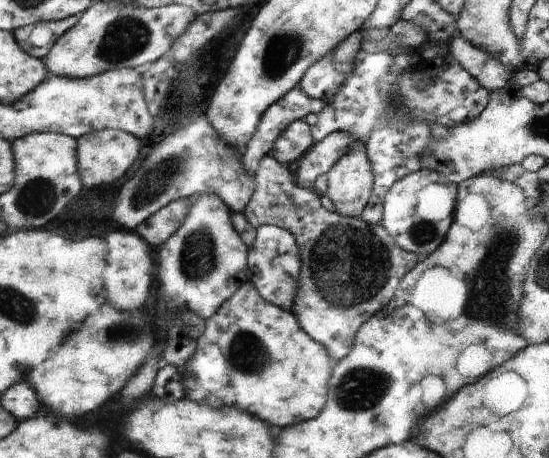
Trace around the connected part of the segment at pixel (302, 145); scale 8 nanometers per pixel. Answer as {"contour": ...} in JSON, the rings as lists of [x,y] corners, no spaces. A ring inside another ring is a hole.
{"contour":[[[297,120],[277,136],[271,155],[279,160],[279,163],[294,166],[312,145],[311,126],[303,120]]]}

